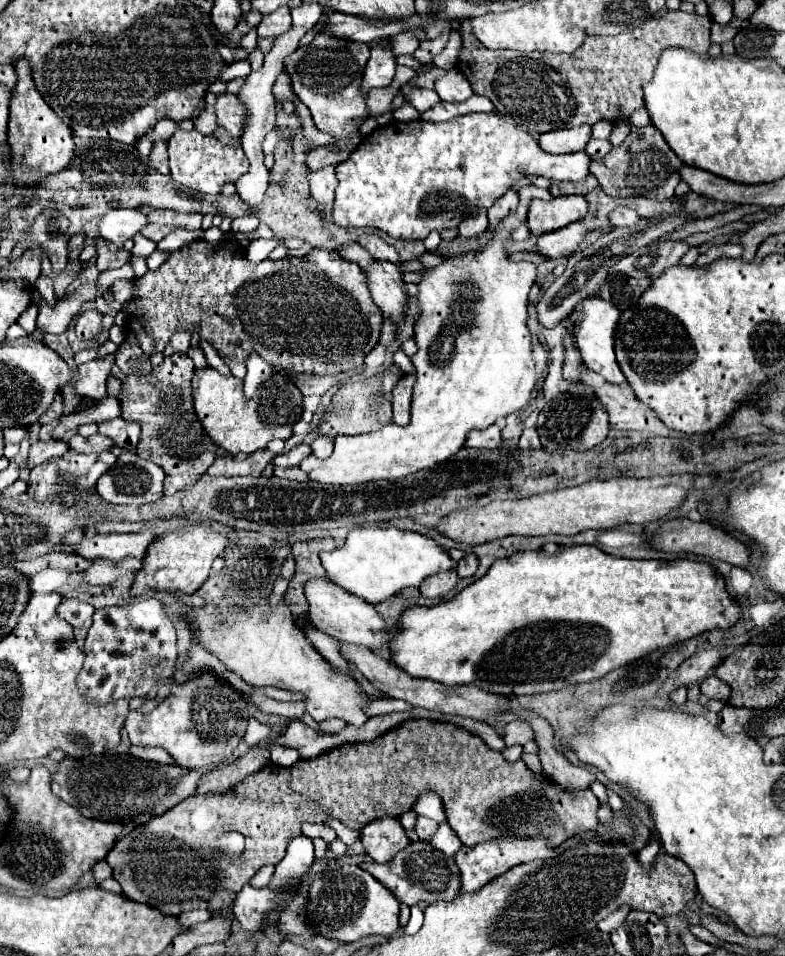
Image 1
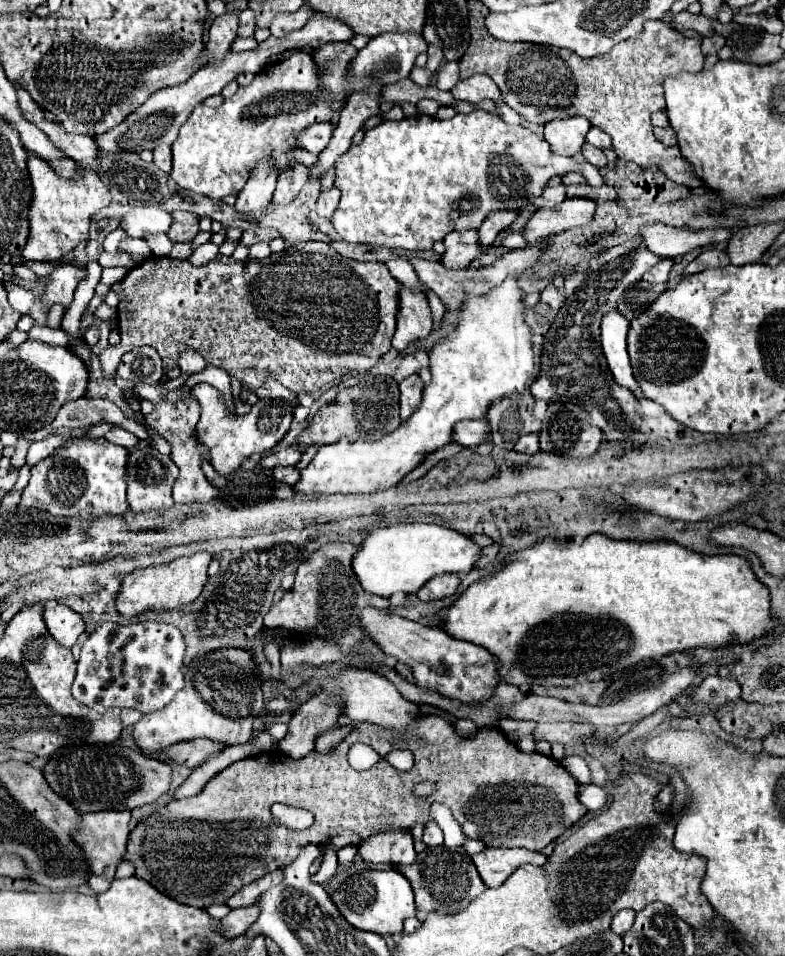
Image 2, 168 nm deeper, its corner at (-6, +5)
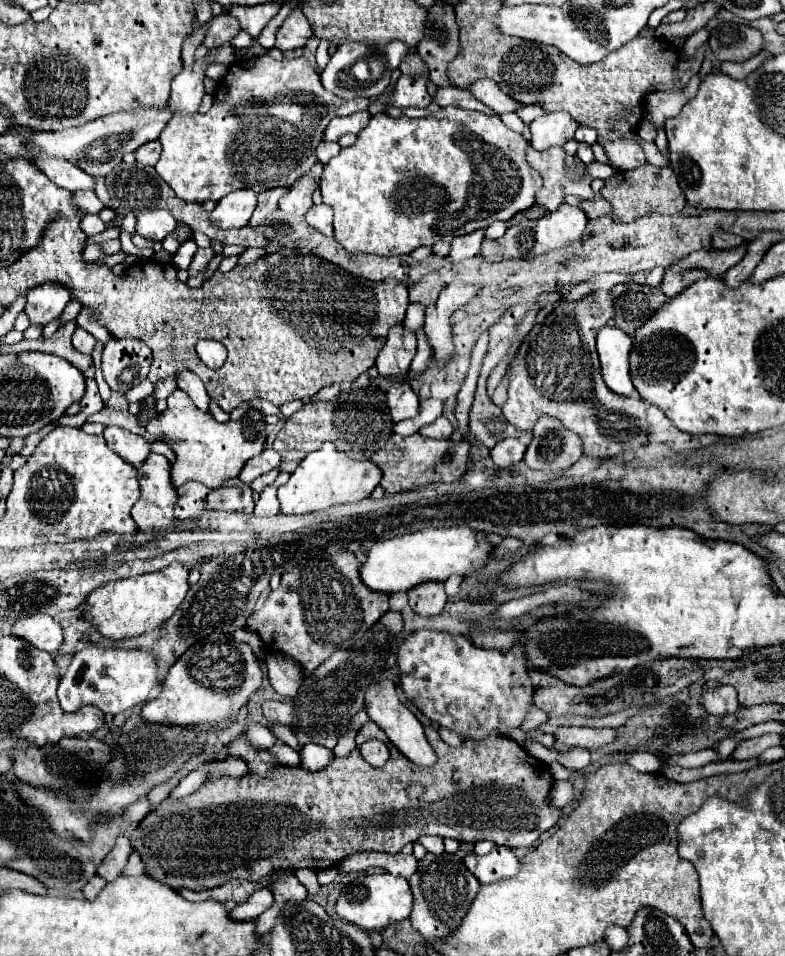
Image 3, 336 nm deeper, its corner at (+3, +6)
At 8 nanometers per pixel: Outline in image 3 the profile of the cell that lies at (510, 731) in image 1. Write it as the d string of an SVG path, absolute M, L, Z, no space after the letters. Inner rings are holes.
M559 727L555 739L567 747L595 749L613 741L615 729L593 729L593 727Z

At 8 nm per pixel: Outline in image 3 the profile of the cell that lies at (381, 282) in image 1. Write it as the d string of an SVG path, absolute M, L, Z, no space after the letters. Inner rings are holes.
M403 323L389 329L387 343L377 357L379 375L401 375L409 371L411 359L415 357L417 337L413 331L405 329Z

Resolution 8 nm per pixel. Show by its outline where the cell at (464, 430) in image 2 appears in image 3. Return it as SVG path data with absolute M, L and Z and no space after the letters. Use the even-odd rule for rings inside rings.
M441 415L435 423L421 427L419 433L425 435L425 437L431 437L431 439L449 439L451 433L453 433L453 425L451 425L451 421L447 417Z

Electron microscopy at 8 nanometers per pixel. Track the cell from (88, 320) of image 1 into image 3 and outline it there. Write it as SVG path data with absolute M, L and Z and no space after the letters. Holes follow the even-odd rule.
M81 327L75 329L75 333L73 333L73 347L79 353L91 353L93 347L95 347L95 343L97 343L97 339L89 331L85 331Z

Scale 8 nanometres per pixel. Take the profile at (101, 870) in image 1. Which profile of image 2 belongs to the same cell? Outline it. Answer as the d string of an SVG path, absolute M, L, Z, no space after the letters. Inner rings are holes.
M110 866L110 870L106 870L106 874L100 874L100 876L90 876L90 880L88 880L90 888L92 888L96 894L106 892L106 890L110 888L112 880L114 880L114 872L116 872L116 868L114 868L114 866Z

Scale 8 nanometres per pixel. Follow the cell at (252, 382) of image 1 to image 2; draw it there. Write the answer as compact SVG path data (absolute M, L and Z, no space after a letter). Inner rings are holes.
M268 378L268 380L264 382L264 386L256 390L256 394L258 394L258 398L274 398L274 400L288 402L288 404L292 404L292 406L298 404L298 398L296 398L290 390L286 390L286 388L284 388L278 380L274 380L274 378Z

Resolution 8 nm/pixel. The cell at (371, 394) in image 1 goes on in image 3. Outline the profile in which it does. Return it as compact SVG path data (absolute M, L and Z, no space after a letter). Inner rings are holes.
M367 375L355 379L345 391L331 401L311 401L301 411L291 415L285 427L279 431L273 449L281 455L281 471L293 473L303 457L321 447L323 441L331 441L341 451L375 453L383 449L393 433L391 415L387 415L387 395L379 387L373 387Z

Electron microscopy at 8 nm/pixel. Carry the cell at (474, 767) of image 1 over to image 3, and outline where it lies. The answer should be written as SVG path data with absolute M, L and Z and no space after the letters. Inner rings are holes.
M367 721L357 733L357 747L347 757L335 757L325 769L309 771L303 765L275 767L265 777L257 773L247 773L245 777L215 777L207 779L195 793L173 799L167 797L157 805L131 833L133 851L141 855L145 873L169 885L171 889L191 889L205 891L219 887L233 879L259 881L281 869L309 867L321 871L327 867L337 867L341 859L353 855L355 851L387 851L399 853L407 843L415 843L421 835L451 837L457 841L477 843L493 841L505 847L531 847L539 833L549 831L561 817L561 809L551 805L553 775L549 767L531 757L519 743L509 737L493 735L489 739L467 739L461 747L449 747L441 741L435 727L425 727L427 741L437 753L437 761L429 767L413 765L397 747L391 745L385 733ZM379 739L389 747L391 759L383 767L371 767L363 761L359 745L365 741ZM409 783L423 783L425 795L419 801L411 801L405 795Z

